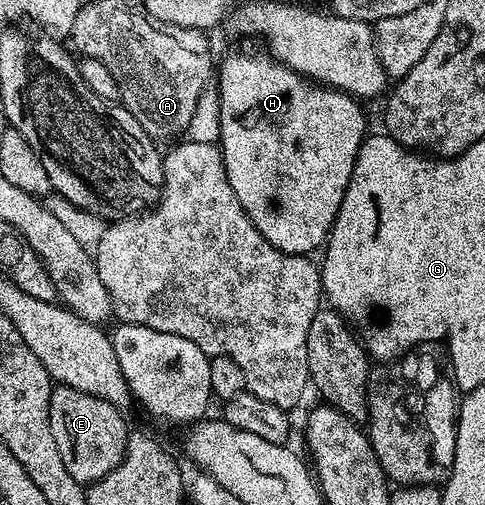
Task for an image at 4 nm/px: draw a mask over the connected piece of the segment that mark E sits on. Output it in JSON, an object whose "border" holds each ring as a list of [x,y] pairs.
{"border":[[[54,385],[49,401],[51,436],[55,436],[55,448],[59,448],[63,465],[77,482],[98,482],[125,459],[130,427],[125,426],[125,418],[121,414],[124,413],[118,407],[107,400],[99,400],[99,396],[79,392],[79,388]]]}

